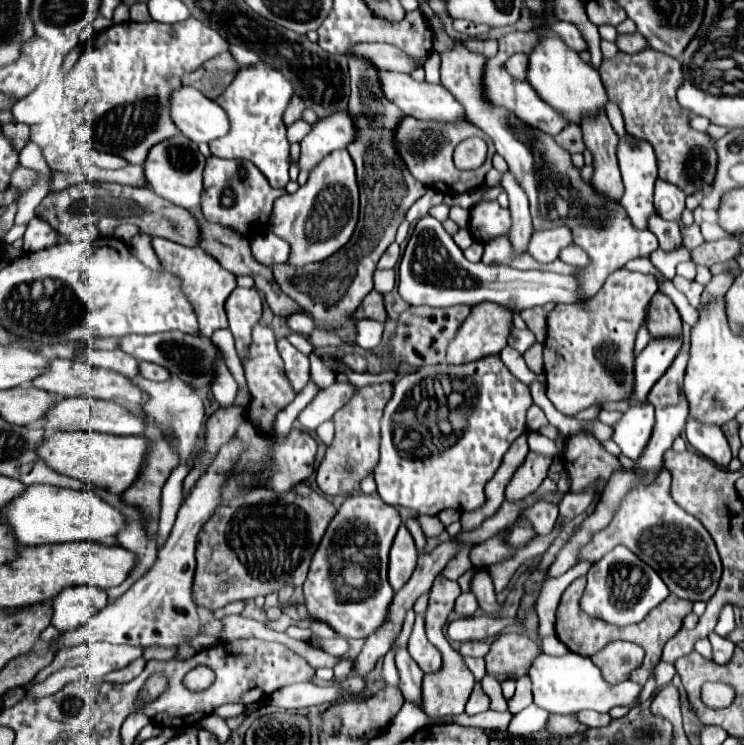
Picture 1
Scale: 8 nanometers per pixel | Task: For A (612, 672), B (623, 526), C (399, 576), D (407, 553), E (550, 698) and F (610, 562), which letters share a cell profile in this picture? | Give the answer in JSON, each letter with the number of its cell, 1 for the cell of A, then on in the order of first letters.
{"A":1,"B":2,"C":3,"D":3,"E":4,"F":5}

